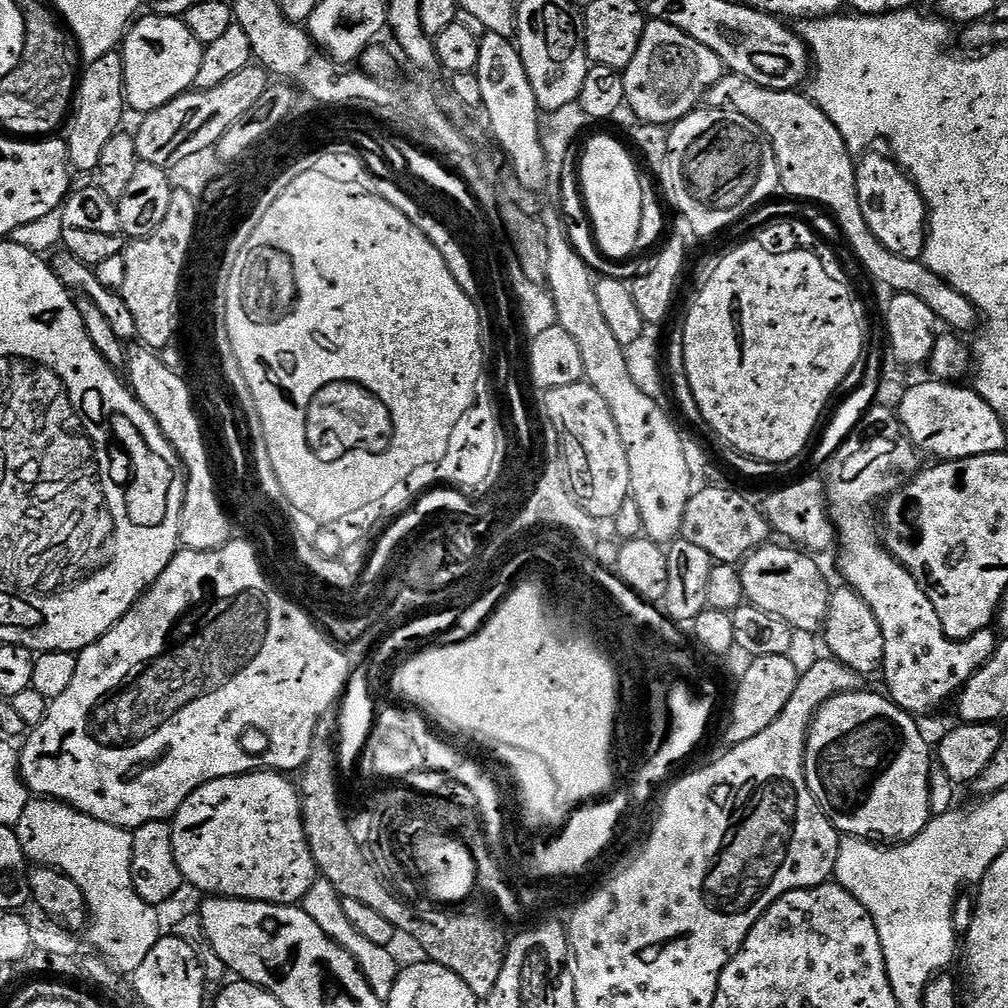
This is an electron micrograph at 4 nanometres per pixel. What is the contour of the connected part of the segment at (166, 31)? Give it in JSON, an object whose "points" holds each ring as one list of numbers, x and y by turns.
{"points":[[141,15,129,27,122,41,124,57,124,99,127,107,147,114,174,102,189,91,198,78,198,66,204,61,205,45,190,34,183,19,174,16]]}

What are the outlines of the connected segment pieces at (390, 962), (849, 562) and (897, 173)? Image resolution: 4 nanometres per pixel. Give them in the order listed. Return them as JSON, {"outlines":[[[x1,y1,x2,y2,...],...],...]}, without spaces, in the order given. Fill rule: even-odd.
{"outlines":[[[318,878,314,886,311,887,311,890,304,897,302,907,304,911,318,922,318,926,322,927,323,932,328,937,335,941,336,944,340,944,348,953,355,957,357,964,363,970,363,974,368,980,368,984,374,990,375,996,386,1002,400,975,400,962,393,955,394,952,391,949,377,946,368,938,364,938,354,928,353,923,346,916,343,897,338,894,334,884,329,880]],[[838,512,838,549,840,548,840,572,844,575,843,583,853,588,874,610,878,624,882,626,886,638,886,654,882,665,882,677,888,683,887,695,902,710,917,718,923,718,927,712,936,712,948,699,964,688,969,679,992,657,998,643,997,637,981,634,968,640,951,640,942,630,938,610,922,590,922,586,900,565,896,557,888,551,878,535,878,528,872,525,874,512]],[[869,151,863,161,856,166,856,185,858,202,862,206,862,215,866,217,866,226,874,230,874,238,894,254,902,258,919,260,926,247,926,225,928,205,922,194,916,189,912,177,896,163,891,155,879,156]]]}

